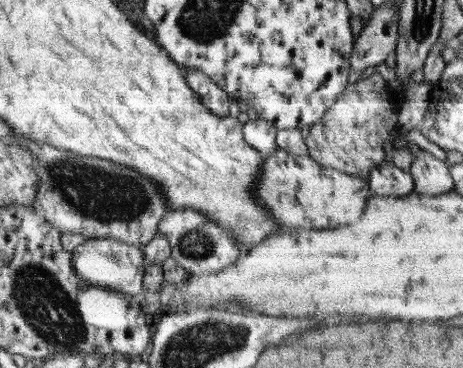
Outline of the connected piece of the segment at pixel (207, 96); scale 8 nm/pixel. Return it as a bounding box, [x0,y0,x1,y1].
[186,70,232,117]

